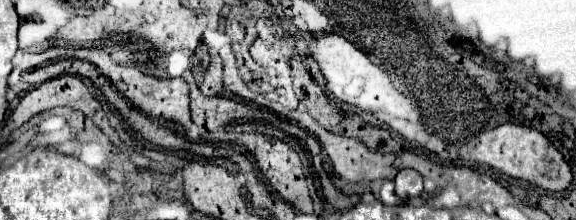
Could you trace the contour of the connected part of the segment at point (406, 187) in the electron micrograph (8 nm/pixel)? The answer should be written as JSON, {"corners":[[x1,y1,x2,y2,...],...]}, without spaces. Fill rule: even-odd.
{"corners":[[400,170,394,182,396,182,396,194,402,200,418,198,422,194,422,190,424,190,422,176,416,170]]}

